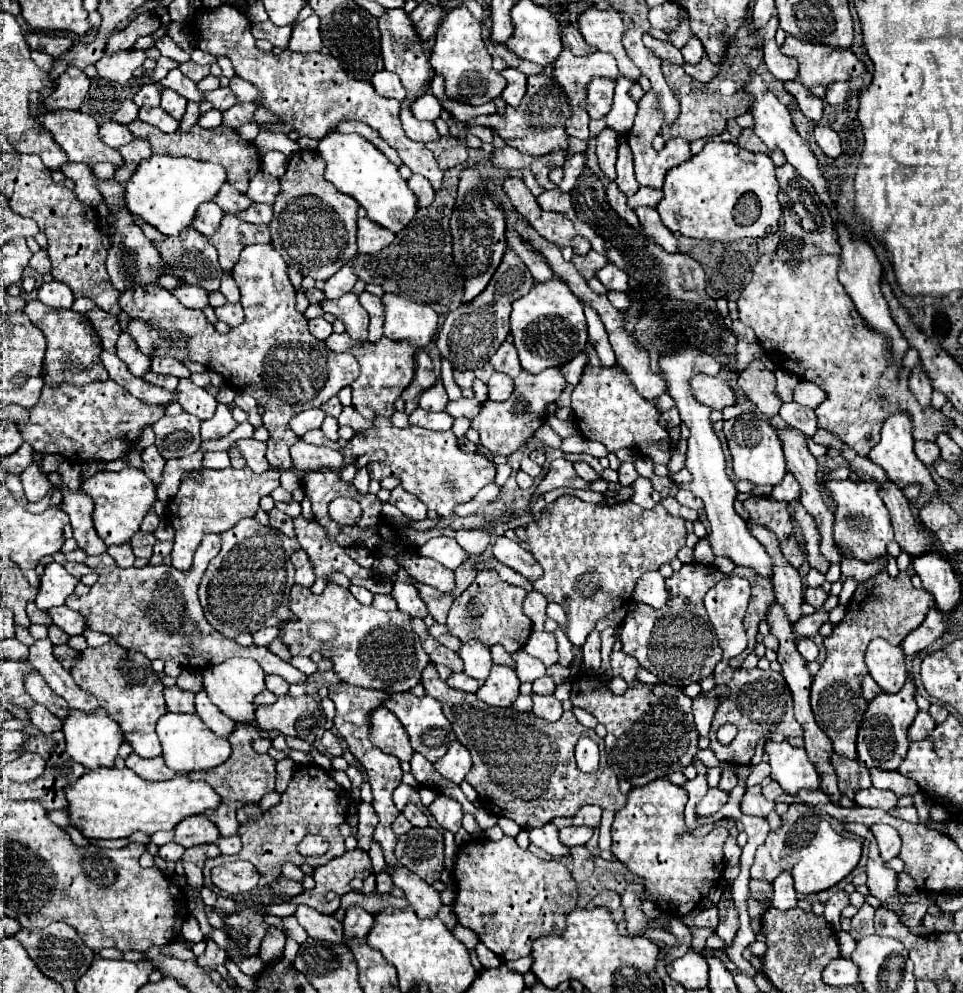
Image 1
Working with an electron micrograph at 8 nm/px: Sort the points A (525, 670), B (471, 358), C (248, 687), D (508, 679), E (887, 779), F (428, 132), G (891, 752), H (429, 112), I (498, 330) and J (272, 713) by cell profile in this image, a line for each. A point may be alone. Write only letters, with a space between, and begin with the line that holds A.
A
B I
C
D
E
F
G
H
J

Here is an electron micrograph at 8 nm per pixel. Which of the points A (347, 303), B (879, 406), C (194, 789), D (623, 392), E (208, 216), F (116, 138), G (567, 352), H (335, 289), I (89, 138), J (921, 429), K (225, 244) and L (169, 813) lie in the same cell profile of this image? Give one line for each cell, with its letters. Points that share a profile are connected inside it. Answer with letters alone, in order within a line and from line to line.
A
B J
C L
D
E
F
G
H
I
K

